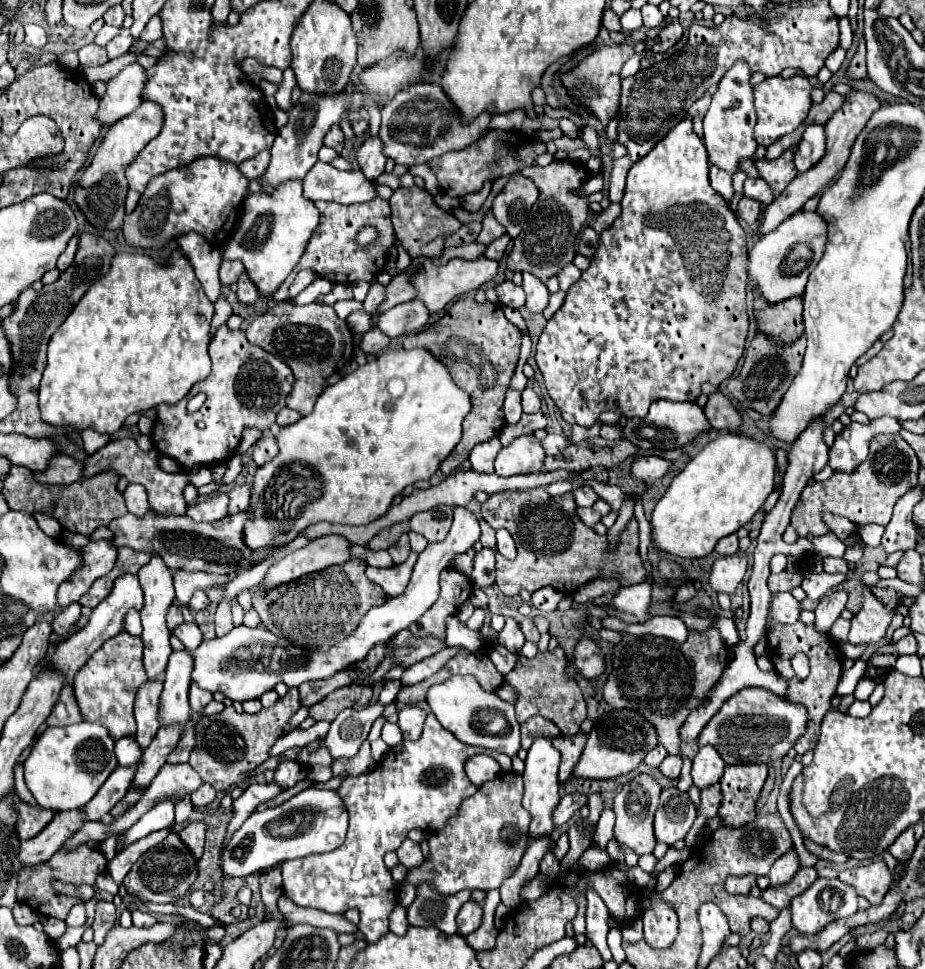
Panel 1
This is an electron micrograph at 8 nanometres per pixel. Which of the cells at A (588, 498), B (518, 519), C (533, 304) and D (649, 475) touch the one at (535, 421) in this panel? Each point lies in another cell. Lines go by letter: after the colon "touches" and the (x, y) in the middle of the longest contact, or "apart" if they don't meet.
A: apart
B: apart
C: apart
D: apart

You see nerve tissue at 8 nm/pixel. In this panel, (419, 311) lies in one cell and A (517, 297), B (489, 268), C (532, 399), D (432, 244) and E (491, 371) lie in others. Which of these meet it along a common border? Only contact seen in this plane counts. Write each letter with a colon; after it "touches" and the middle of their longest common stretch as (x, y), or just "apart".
A: apart
B: touches (423, 304)
C: apart
D: apart
E: touches (415, 332)

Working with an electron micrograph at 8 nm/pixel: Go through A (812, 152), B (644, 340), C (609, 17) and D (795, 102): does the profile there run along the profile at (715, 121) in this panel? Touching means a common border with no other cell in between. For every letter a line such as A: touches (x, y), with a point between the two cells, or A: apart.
A: apart
B: touches (705, 150)
C: apart
D: touches (756, 116)

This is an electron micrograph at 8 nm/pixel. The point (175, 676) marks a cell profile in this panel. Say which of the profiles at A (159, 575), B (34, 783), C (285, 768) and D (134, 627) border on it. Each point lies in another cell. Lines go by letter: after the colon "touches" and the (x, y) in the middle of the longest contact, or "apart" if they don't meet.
A: touches (167, 661)
B: apart
C: apart
D: apart

